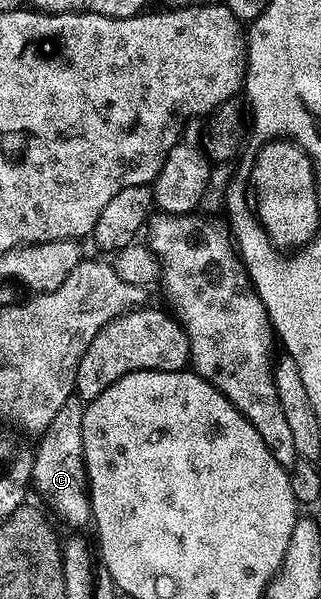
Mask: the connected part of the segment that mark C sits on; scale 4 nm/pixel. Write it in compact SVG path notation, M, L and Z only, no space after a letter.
M72 396L63 404L51 426L40 435L38 448L35 448L31 486L40 498L49 506L48 511L56 516L71 530L81 530L92 521L92 508L89 498L89 478L86 474L83 455L83 399Z

